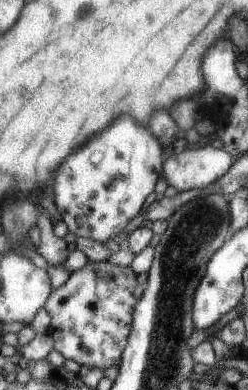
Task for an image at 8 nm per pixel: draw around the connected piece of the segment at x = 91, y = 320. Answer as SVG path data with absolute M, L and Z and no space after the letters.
M90 261L86 266L71 273L69 279L61 288L52 290L51 296L45 302L45 310L51 316L50 327L46 332L55 340L55 350L69 360L75 360L80 366L101 368L119 366L128 336L132 328L133 308L143 296L146 285L137 282L137 275L132 272L131 266L113 266L112 262Z

